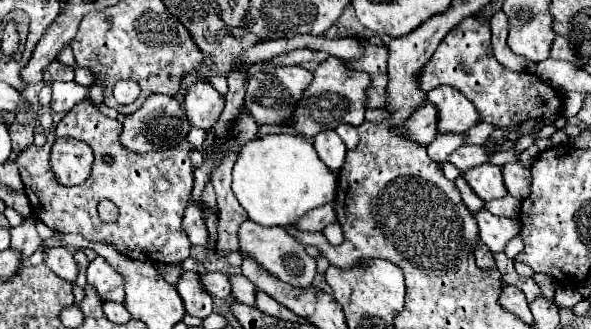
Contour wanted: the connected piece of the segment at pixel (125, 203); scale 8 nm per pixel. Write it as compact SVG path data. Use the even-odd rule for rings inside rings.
M88 99L80 101L72 111L68 111L62 121L56 125L54 131L48 133L46 145L44 147L28 147L24 153L20 153L16 165L20 169L22 181L24 181L24 191L30 199L32 205L32 213L44 221L52 231L58 233L78 233L90 241L112 241L114 247L122 253L128 255L132 259L138 261L150 261L150 263L182 263L188 255L190 255L190 243L188 237L182 231L182 217L184 217L184 207L188 205L188 199L192 197L192 183L194 183L194 167L190 161L190 153L194 151L194 145L190 145L188 141L182 141L178 147L168 149L168 151L160 151L160 153L132 153L132 151L124 151L124 147L120 147L120 123L116 119L108 119L106 115L102 115ZM58 137L74 137L80 139L84 143L88 143L92 147L94 153L94 163L92 163L92 171L90 177L80 183L80 185L72 185L66 187L62 183L58 183L58 179L54 177L50 165L50 147ZM104 157L110 157L110 161L104 161ZM98 197L108 197L116 207L118 207L118 219L112 223L104 223L98 219Z

